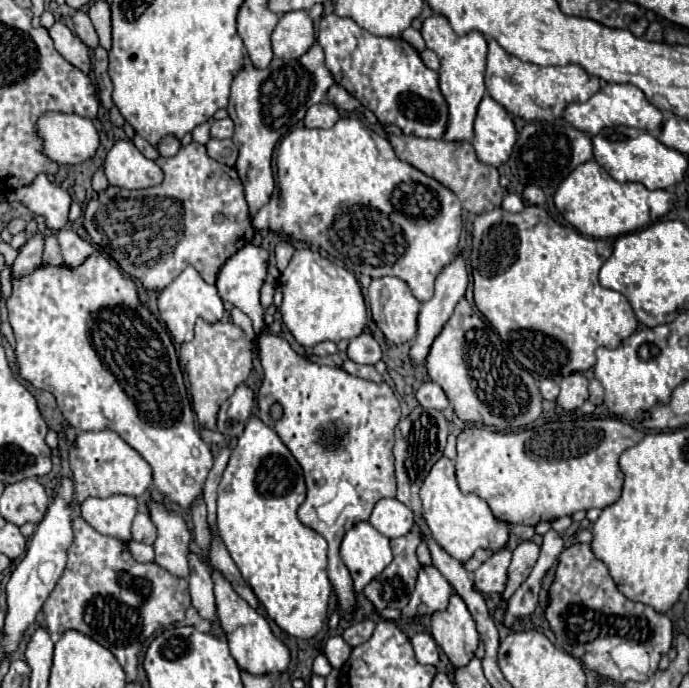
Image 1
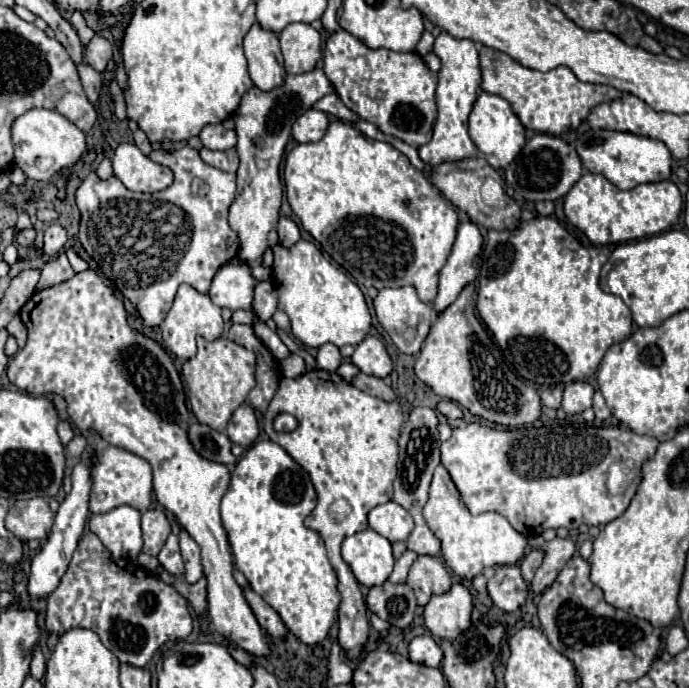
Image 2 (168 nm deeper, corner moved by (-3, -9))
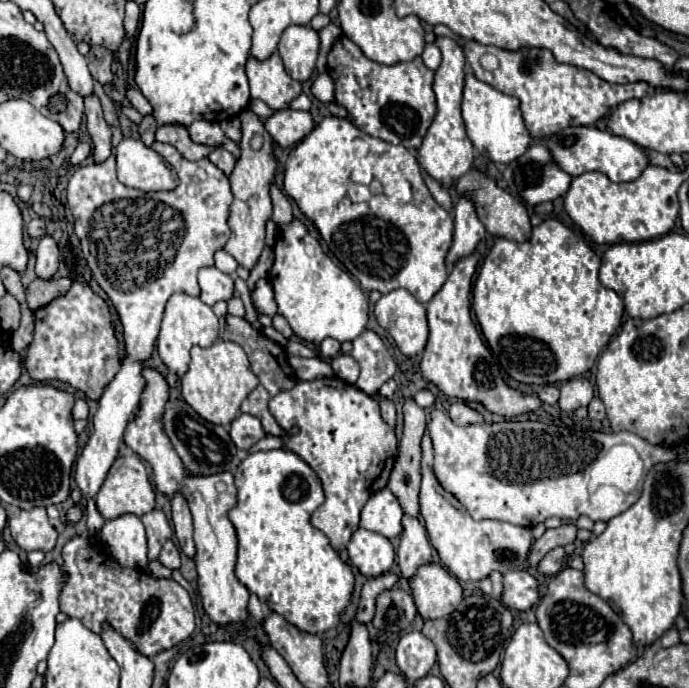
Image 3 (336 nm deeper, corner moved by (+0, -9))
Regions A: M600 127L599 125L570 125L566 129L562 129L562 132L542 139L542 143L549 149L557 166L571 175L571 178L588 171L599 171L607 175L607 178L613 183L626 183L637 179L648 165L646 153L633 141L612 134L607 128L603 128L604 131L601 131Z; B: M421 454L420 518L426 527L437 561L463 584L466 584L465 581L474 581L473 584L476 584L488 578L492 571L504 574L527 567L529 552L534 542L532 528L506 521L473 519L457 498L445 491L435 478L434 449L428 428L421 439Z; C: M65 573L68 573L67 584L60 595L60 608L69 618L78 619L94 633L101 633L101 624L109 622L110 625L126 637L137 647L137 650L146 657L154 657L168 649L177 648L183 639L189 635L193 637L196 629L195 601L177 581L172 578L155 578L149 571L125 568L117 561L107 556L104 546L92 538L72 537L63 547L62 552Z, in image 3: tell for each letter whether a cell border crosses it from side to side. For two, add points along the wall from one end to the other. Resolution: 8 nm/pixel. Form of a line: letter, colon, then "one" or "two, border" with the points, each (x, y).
A: one
B: one
C: one

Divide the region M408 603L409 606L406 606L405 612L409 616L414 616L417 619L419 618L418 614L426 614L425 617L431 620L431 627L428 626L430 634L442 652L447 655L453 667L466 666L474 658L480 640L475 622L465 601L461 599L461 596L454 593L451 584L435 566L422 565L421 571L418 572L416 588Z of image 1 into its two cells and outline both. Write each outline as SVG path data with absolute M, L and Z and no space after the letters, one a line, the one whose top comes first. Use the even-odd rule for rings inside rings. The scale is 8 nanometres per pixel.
M422 565L418 572L416 588L409 599L405 612L409 616L419 618L418 614L433 615L433 612L446 610L451 593L451 584L433 565Z
M451 593L446 610L433 612L428 620L431 620L431 627L428 626L431 636L451 665L466 666L475 656L480 634L461 596Z

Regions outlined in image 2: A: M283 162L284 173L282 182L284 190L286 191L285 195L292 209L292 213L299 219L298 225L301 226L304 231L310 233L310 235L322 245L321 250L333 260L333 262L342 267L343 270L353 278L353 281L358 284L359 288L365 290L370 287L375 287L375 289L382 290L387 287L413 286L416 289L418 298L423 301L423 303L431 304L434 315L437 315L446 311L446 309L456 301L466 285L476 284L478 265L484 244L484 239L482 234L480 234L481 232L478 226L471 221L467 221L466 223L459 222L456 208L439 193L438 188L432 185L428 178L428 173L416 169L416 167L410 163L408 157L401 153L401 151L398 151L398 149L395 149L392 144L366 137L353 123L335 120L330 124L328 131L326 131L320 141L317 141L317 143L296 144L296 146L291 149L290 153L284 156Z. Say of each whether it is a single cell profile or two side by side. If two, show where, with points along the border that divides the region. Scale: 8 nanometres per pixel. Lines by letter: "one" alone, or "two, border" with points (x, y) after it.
A: two, border (459, 222), (451, 250), (439, 270), (436, 294), (432, 304)

